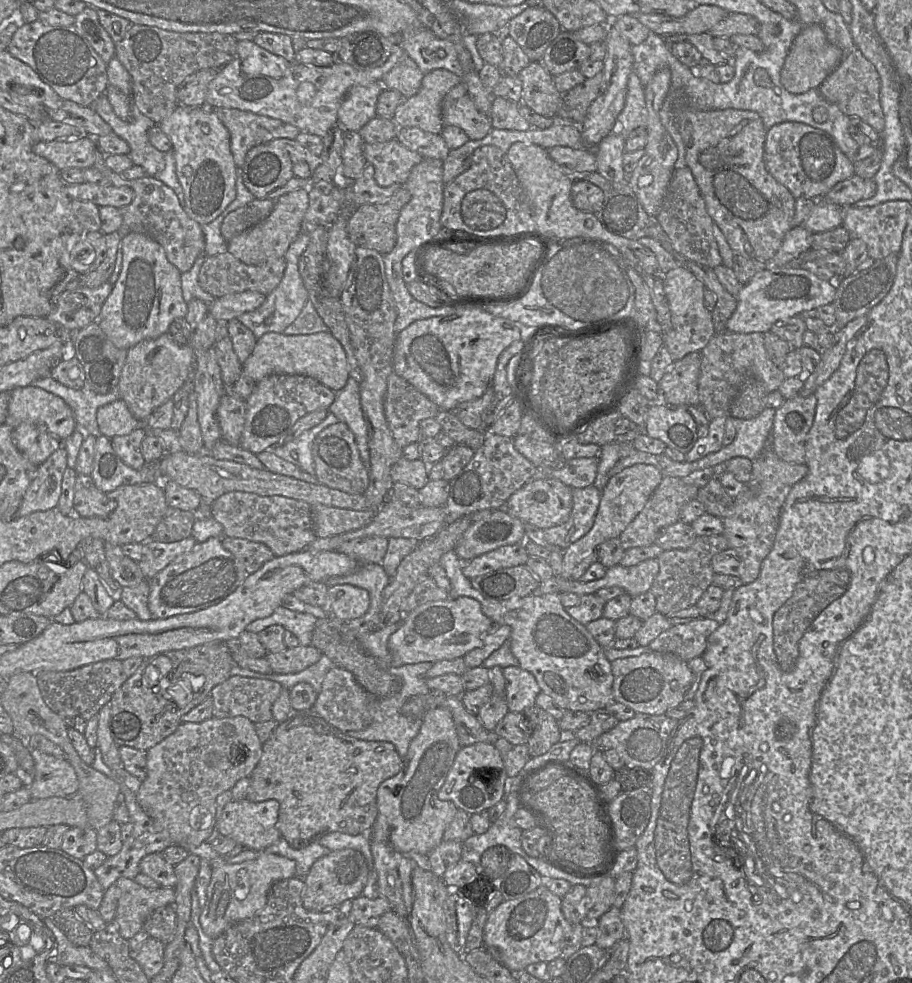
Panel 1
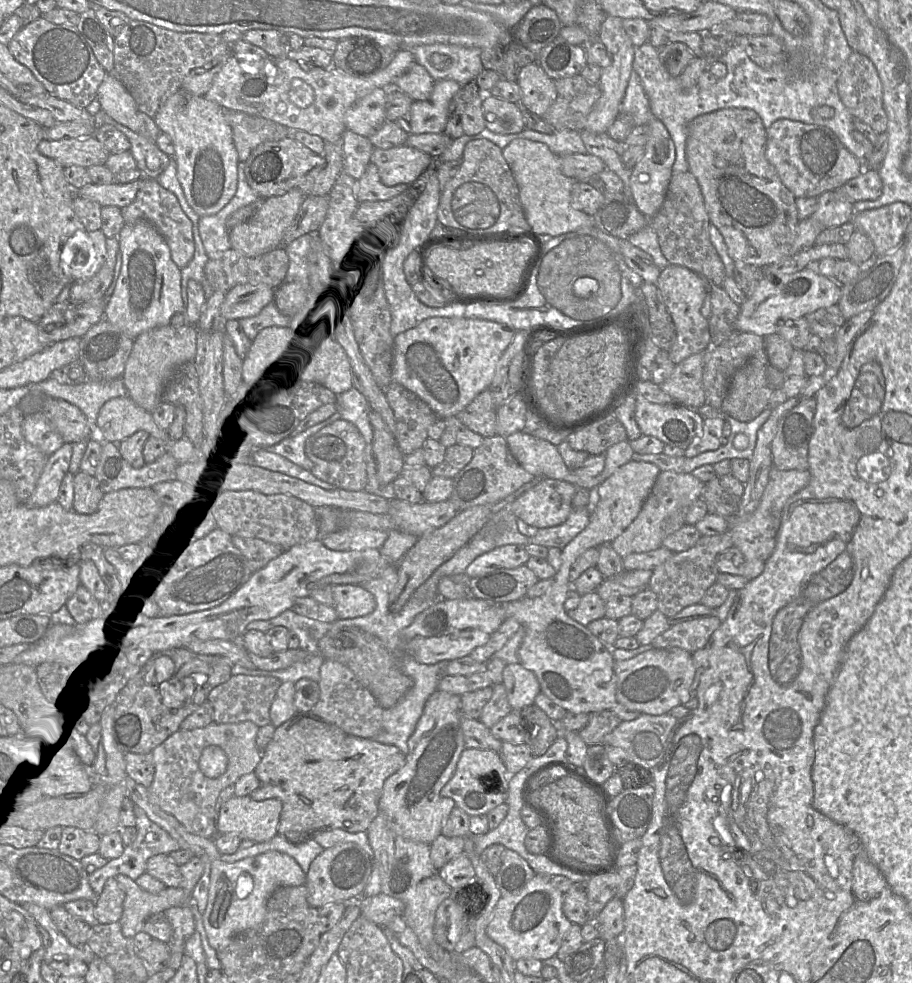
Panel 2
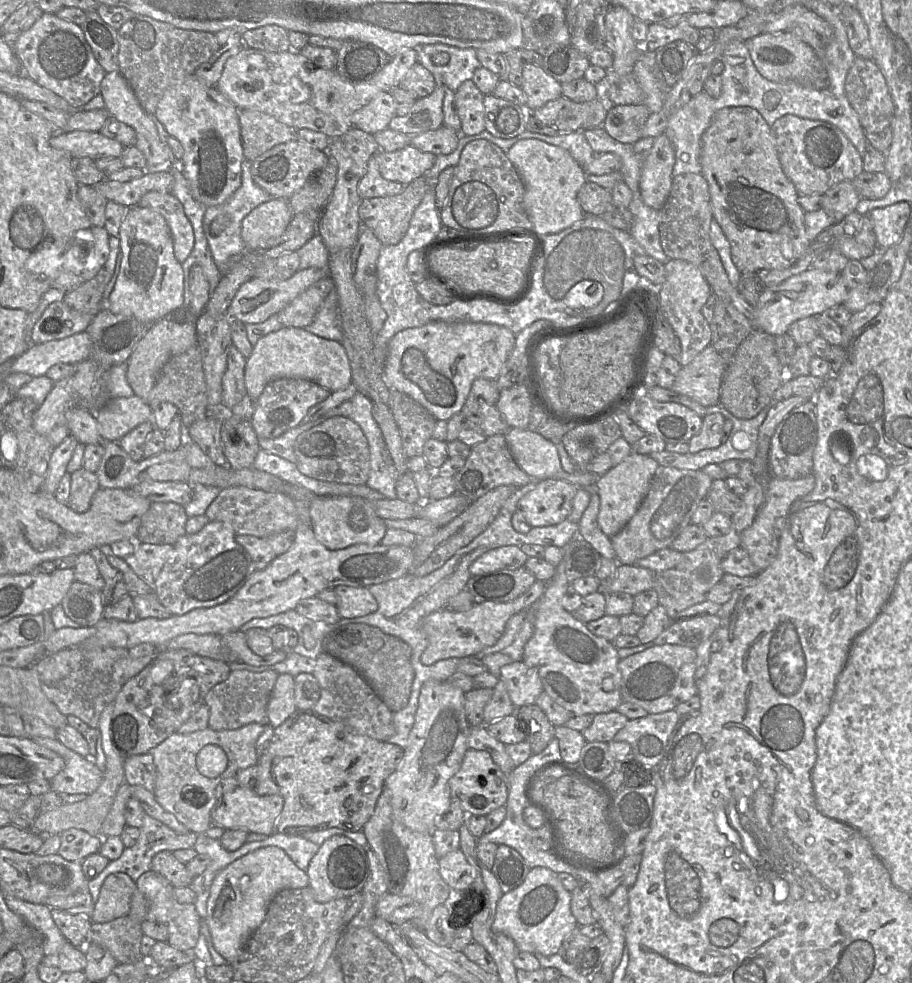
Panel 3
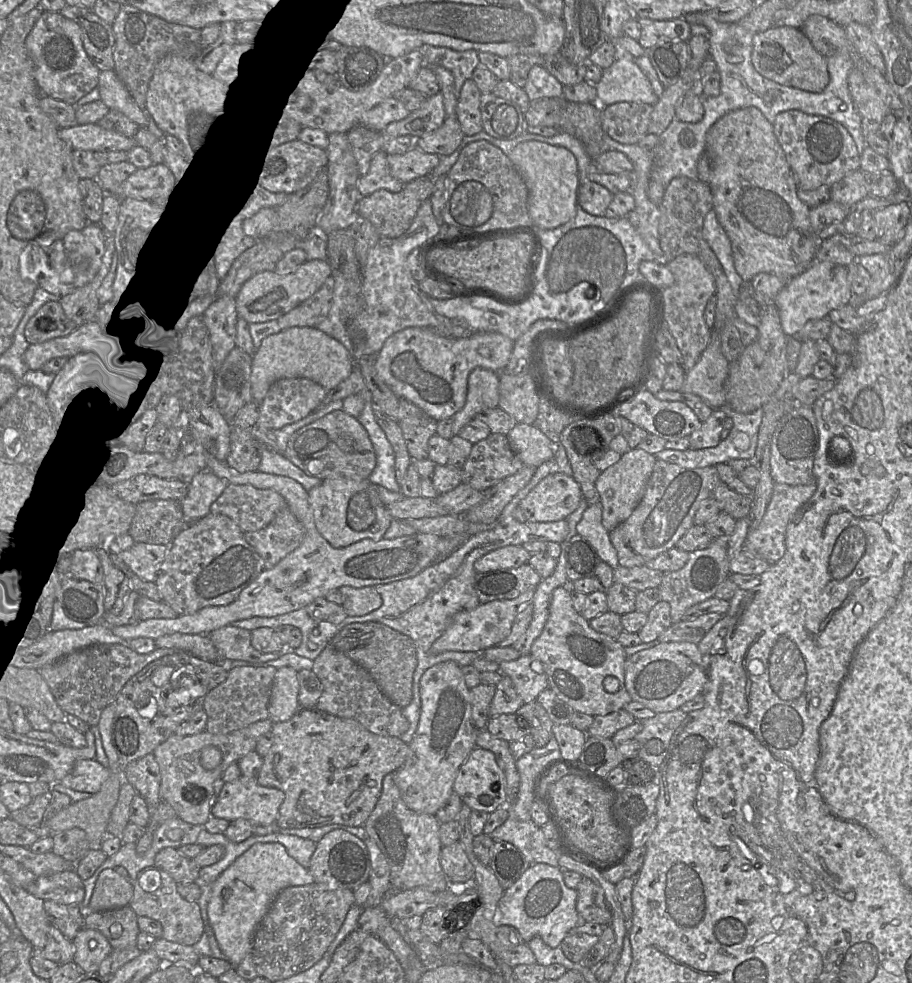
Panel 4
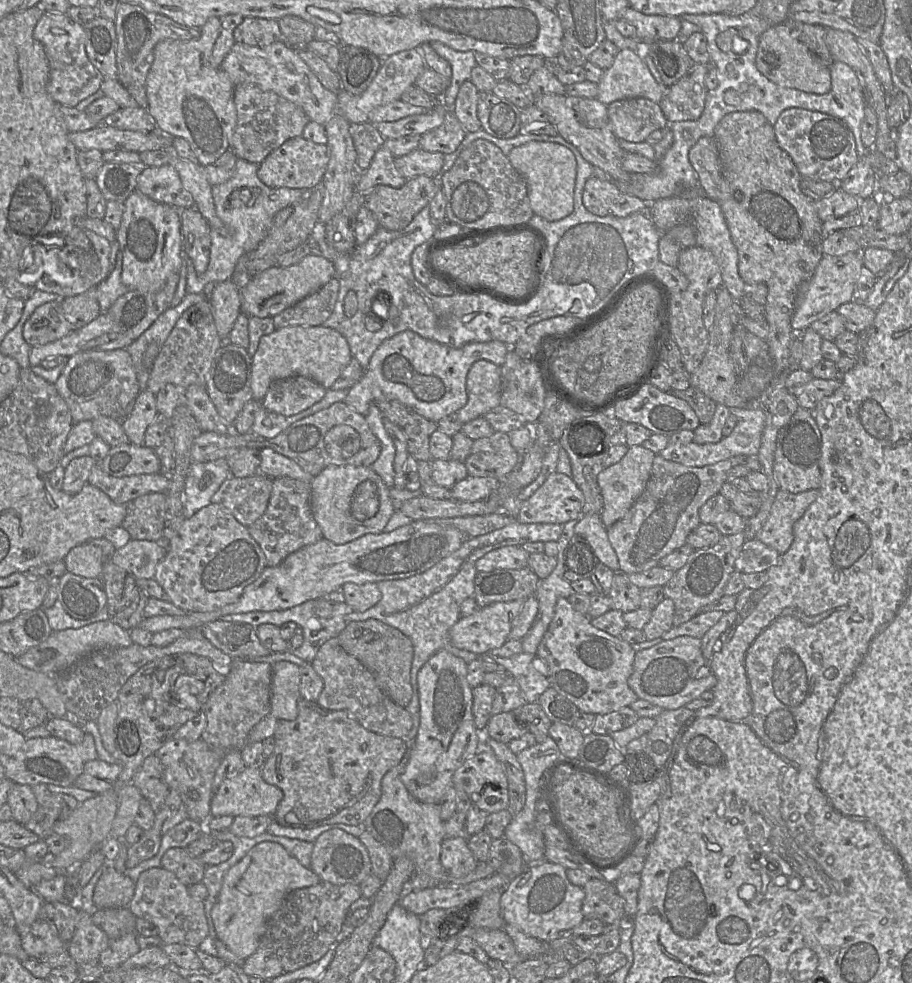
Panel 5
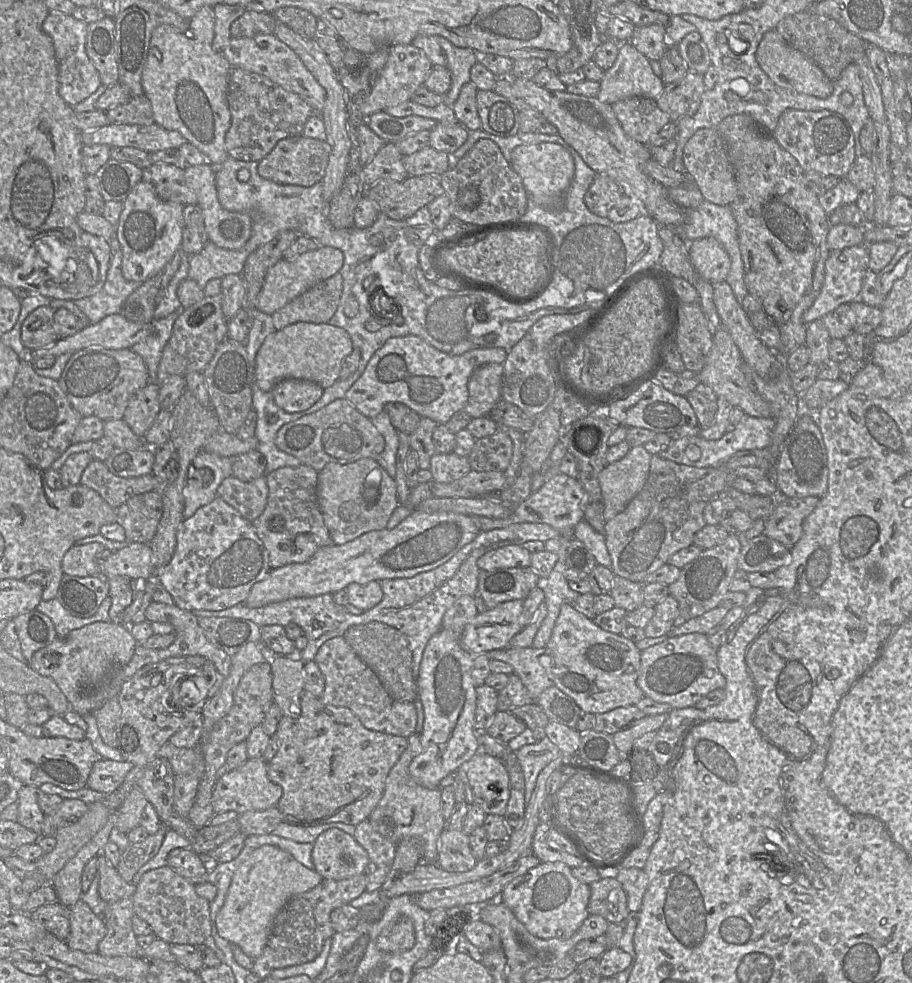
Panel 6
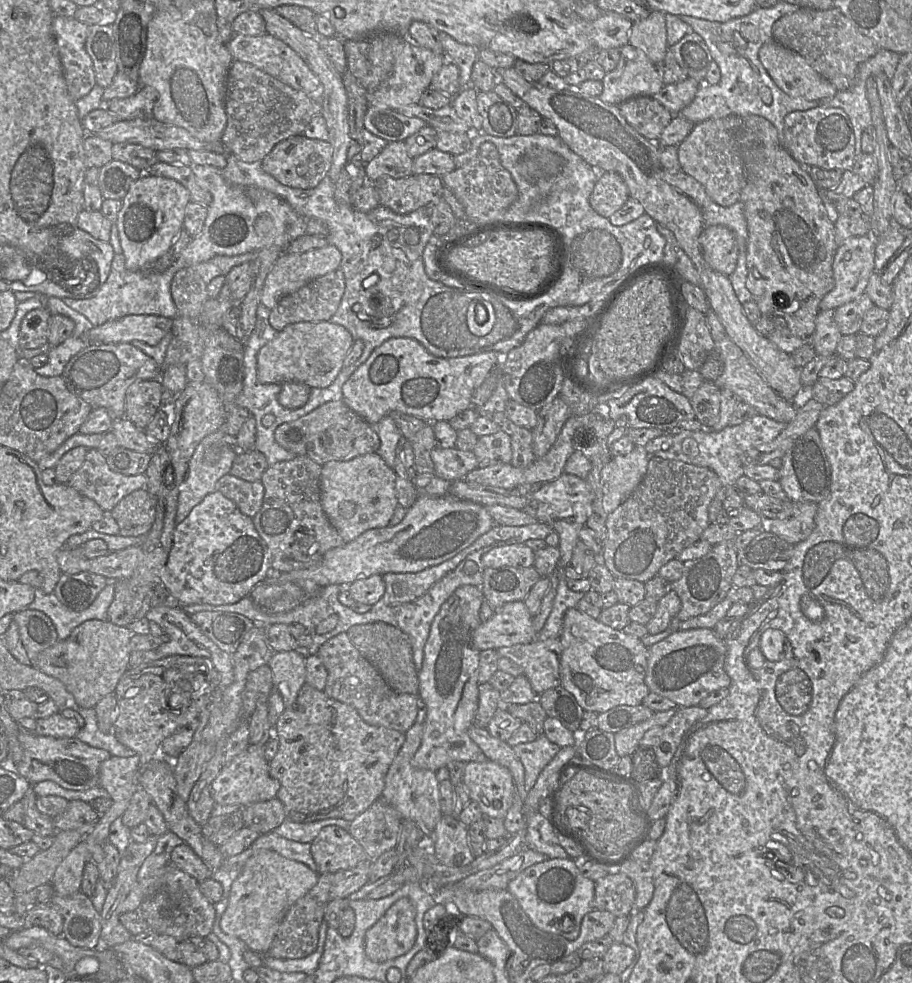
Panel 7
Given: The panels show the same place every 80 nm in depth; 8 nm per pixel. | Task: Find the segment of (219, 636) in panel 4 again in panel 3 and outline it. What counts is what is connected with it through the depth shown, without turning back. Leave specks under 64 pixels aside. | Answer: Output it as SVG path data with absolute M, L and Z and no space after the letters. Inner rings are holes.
M241 630L226 633L221 636L221 639L237 660L251 666L269 666L279 663L285 660L289 651L289 649L274 650L266 656L257 655L248 646L246 633Z

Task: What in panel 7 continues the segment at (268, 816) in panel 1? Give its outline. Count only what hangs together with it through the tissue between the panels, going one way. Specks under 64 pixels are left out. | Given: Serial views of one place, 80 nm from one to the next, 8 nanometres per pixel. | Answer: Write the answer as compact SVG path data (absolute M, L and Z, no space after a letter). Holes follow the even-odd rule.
M250 744L244 751L223 765L211 784L211 796L215 804L244 808L277 797L280 784L270 775L269 762L264 758L264 747Z

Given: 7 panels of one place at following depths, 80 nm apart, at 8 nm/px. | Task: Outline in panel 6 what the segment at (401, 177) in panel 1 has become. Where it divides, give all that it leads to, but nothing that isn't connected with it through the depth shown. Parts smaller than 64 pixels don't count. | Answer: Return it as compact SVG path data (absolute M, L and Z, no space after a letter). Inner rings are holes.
M428 146L411 155L403 156L403 164L409 176L433 174L441 176L449 170L448 153Z

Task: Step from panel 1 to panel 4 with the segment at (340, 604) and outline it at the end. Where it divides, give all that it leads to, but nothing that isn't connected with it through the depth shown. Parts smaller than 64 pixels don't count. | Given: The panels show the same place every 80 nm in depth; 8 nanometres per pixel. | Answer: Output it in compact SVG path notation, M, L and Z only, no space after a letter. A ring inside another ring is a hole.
M341 586L339 588L343 597L342 606L347 616L363 616L377 610L382 604L382 598L374 586L354 588Z

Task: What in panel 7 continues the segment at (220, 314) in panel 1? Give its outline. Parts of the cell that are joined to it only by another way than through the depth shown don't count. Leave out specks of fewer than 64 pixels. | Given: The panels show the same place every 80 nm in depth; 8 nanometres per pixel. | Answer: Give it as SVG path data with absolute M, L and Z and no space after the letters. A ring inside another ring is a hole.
M332 244L303 253L288 254L283 252L267 274L260 296L260 304L270 310L273 309L283 296L299 290L318 277L337 270L341 260L341 252Z

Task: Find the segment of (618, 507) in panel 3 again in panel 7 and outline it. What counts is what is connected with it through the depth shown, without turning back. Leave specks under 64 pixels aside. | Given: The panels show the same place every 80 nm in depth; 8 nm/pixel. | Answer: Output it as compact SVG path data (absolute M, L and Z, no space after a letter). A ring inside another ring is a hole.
M635 446L626 455L611 456L600 477L603 508L607 514L614 511L637 488L646 474L649 459L650 455L644 446Z

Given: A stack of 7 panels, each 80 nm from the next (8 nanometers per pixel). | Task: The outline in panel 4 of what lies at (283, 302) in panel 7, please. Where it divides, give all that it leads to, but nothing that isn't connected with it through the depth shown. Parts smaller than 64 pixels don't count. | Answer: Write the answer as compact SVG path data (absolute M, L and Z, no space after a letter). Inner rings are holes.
M329 276L323 285L308 299L276 321L280 331L292 327L316 327L328 315L334 294L335 280Z

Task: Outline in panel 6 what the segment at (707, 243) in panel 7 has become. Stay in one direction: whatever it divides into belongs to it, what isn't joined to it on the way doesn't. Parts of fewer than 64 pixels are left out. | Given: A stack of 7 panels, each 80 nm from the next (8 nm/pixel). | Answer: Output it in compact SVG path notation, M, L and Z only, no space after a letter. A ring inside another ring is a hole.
M713 237L696 239L688 244L692 265L710 283L726 280L731 267L730 257L723 245Z

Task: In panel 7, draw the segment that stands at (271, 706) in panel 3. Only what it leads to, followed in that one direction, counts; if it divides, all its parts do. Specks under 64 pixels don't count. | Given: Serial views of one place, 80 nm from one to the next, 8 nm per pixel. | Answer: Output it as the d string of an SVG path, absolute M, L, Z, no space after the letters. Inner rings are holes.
M301 652L273 653L269 663L272 672L273 691L280 694L285 708L292 707L299 690L306 684L305 657Z

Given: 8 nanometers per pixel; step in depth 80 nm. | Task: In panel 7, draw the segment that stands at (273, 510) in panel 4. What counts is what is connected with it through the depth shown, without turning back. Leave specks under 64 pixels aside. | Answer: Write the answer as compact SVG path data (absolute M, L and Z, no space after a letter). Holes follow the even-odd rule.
M230 474L221 477L215 490L233 501L242 514L253 518L261 509L264 497L264 486L261 480L248 482Z

